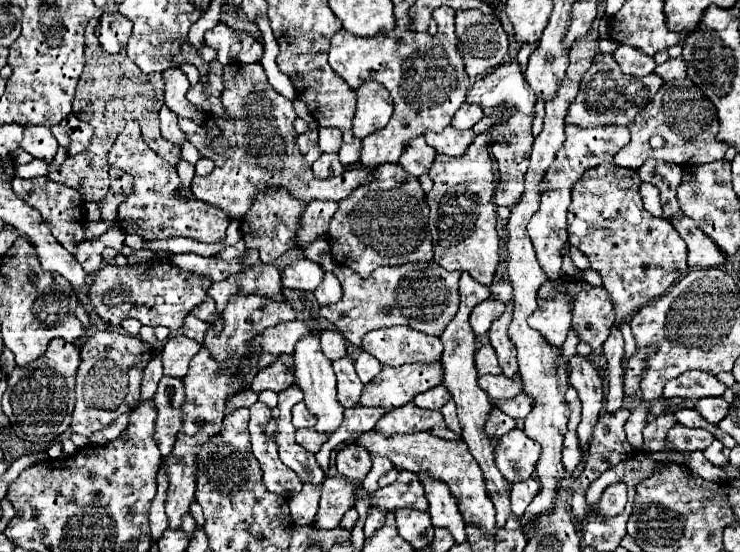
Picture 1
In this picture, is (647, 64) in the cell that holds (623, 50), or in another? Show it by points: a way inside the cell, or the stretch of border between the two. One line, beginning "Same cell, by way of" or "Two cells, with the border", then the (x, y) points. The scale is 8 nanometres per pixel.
Same cell, by way of (637, 59)

